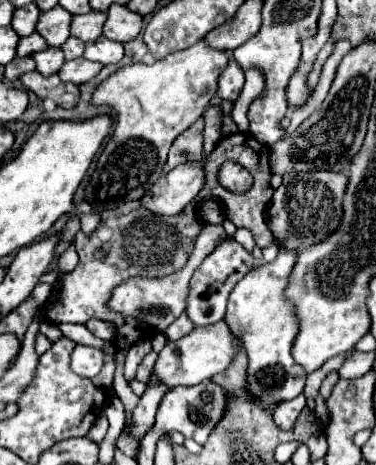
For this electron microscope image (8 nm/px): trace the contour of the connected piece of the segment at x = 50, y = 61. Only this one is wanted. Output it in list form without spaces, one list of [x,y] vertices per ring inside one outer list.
[[[48,47],[46,51],[38,51],[32,55],[32,59],[36,61],[36,71],[40,75],[54,75],[60,71],[60,67],[64,65],[64,53],[62,49],[54,49],[54,47]]]

